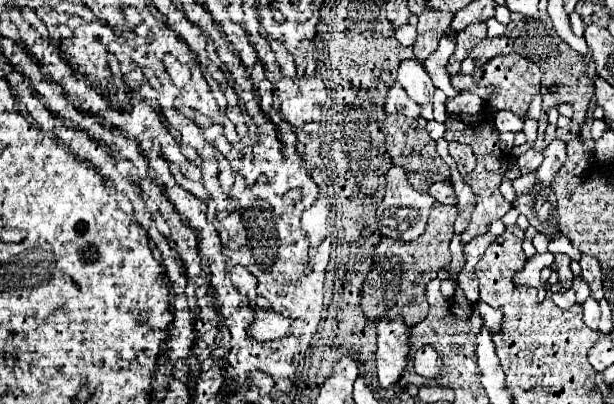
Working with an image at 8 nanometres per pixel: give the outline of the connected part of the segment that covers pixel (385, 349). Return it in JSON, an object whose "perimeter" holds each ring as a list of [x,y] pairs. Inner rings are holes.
{"perimeter":[[[402,318],[394,322],[378,322],[378,350],[376,350],[376,368],[378,368],[378,382],[380,386],[392,386],[400,380],[406,368],[408,356],[408,326]]]}

